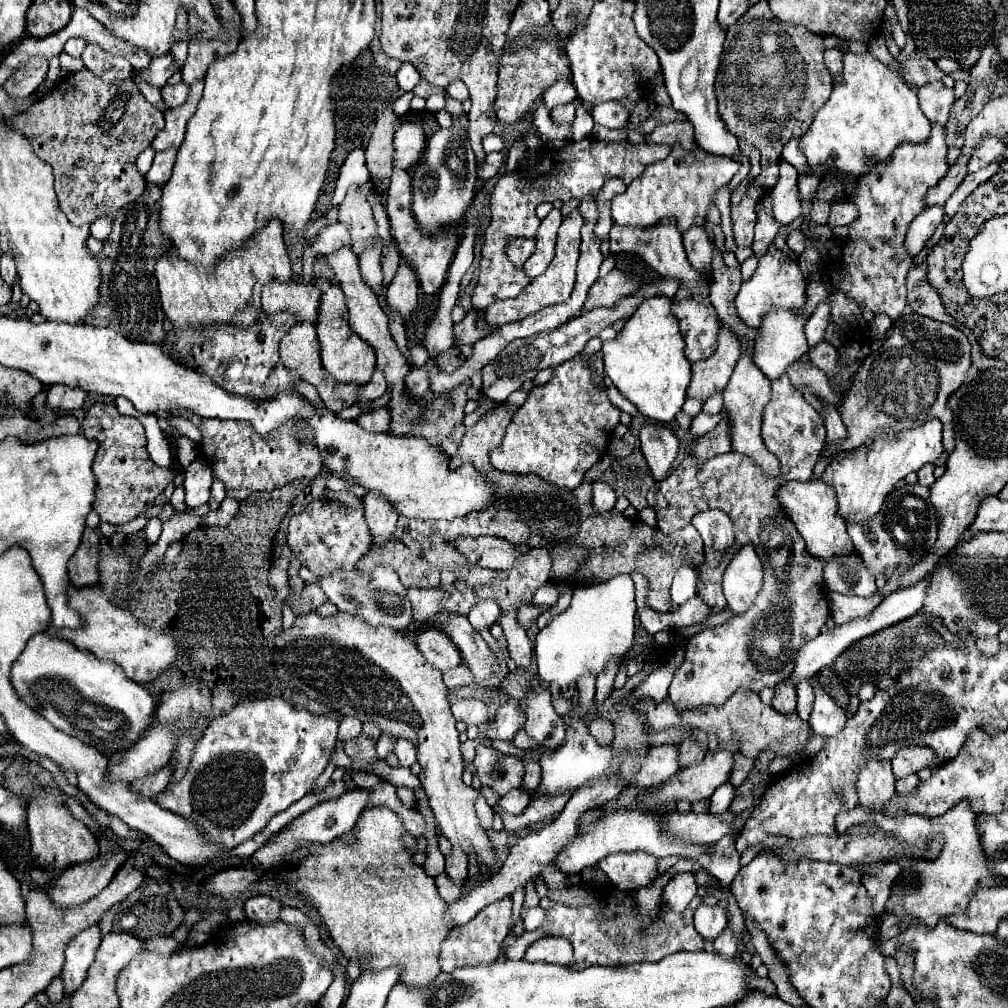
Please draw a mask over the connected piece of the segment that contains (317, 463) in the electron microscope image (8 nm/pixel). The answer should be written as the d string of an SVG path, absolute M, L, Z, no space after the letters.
M203 419L199 431L203 435L199 441L201 453L213 463L213 475L223 481L227 495L237 501L255 491L279 489L295 479L313 479L323 469L319 449L313 445L313 433L299 427L297 421L287 421L269 437L259 437L249 421Z

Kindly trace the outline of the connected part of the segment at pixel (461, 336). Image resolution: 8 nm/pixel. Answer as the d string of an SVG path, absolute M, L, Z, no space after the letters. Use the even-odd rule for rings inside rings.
M471 309L471 311L467 311L467 315L461 323L453 325L453 333L457 335L457 339L461 343L471 343L473 345L475 341L489 335L489 329L479 329L477 327L477 319L479 319L479 313L475 309Z

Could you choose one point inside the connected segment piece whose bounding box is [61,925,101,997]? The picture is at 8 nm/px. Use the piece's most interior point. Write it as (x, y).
(80, 954)

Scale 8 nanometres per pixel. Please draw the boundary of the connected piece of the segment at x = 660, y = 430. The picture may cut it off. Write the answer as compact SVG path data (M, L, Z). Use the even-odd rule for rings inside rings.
M659 423L645 425L645 427L641 427L639 443L641 443L641 451L647 459L647 465L653 473L653 477L665 479L665 475L679 451L675 433L669 427L659 425Z

